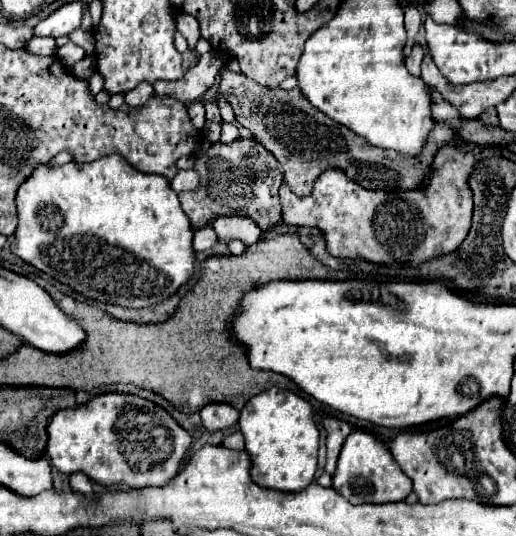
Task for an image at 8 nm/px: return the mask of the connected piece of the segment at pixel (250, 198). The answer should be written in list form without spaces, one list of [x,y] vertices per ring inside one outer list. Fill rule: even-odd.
[[[240,138],[232,144],[212,144],[206,154],[194,160],[194,170],[200,176],[196,190],[180,192],[184,212],[190,216],[194,228],[202,228],[216,214],[248,214],[260,228],[268,230],[282,220],[282,204],[278,188],[282,182],[282,168],[278,160],[254,138]]]

